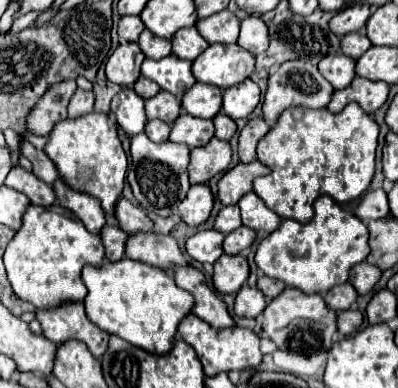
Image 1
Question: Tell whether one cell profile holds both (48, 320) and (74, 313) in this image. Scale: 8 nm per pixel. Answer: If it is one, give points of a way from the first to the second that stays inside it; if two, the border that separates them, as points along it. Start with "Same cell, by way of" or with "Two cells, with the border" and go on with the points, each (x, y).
Same cell, by way of (56, 317)

